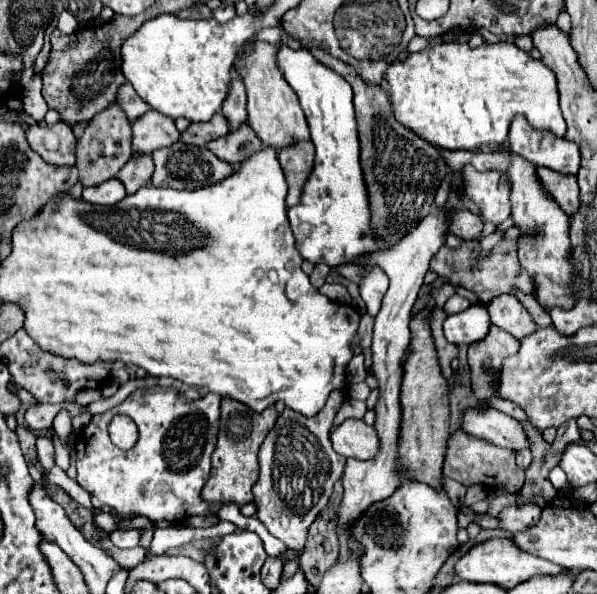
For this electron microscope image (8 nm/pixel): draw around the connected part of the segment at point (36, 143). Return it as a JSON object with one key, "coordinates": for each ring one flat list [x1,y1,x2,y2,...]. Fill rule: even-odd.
{"coordinates":[[66,123,34,125,26,131,30,147,52,165,74,165,76,137]]}

